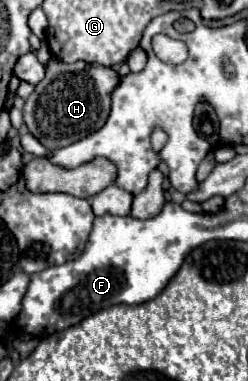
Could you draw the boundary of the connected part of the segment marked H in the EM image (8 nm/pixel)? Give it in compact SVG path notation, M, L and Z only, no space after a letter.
M56 57L48 59L46 77L36 85L36 93L26 99L24 123L28 131L50 151L68 147L90 133L98 131L110 113L110 93L120 83L114 69L96 63L64 63Z

